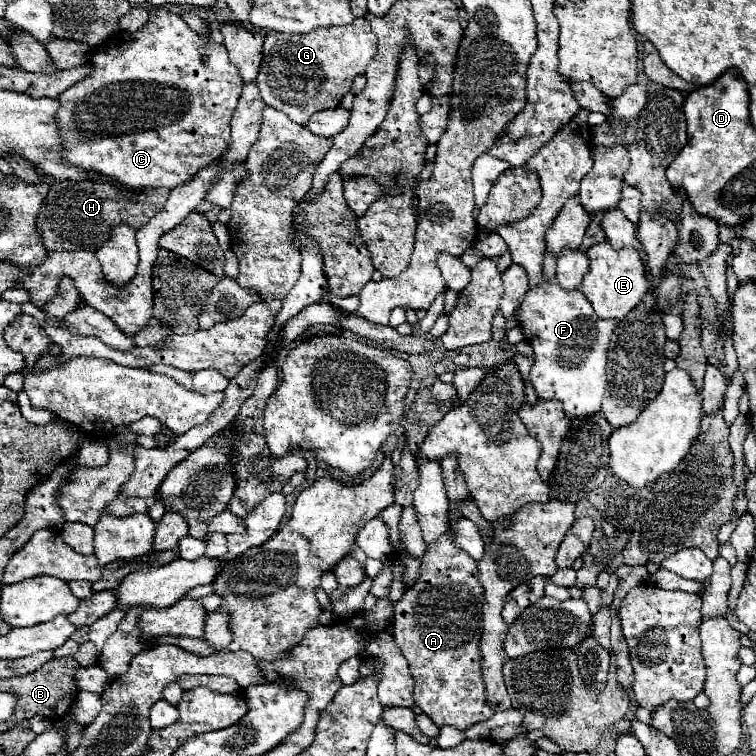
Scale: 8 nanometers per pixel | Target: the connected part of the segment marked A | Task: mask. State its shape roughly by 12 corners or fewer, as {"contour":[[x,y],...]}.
{"contour":[[448,533],[394,605],[416,705],[464,731],[496,713],[484,589]]}

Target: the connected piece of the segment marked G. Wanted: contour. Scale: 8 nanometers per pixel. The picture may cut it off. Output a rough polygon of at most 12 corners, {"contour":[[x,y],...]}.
{"contour":[[366,19],[270,31],[256,85],[306,125],[376,55]]}

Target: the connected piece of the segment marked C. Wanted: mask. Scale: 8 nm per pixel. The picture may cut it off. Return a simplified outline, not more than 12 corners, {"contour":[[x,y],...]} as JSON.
{"contour":[[152,9],[58,97],[68,163],[174,189],[226,155],[244,81]]}

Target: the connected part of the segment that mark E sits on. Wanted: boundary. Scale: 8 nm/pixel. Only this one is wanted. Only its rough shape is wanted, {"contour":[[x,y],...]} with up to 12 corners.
{"contour":[[590,247],[580,285],[600,319],[622,321],[650,291],[642,255]]}

